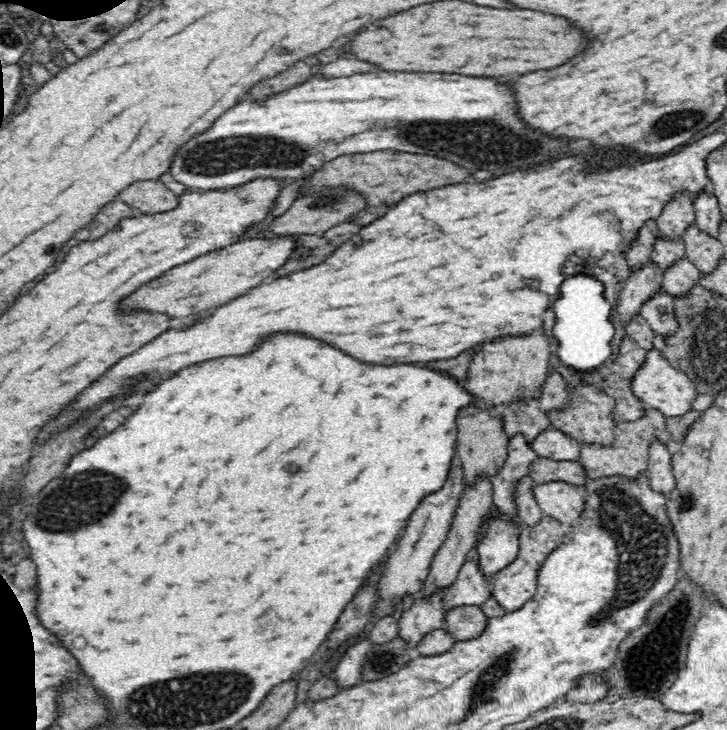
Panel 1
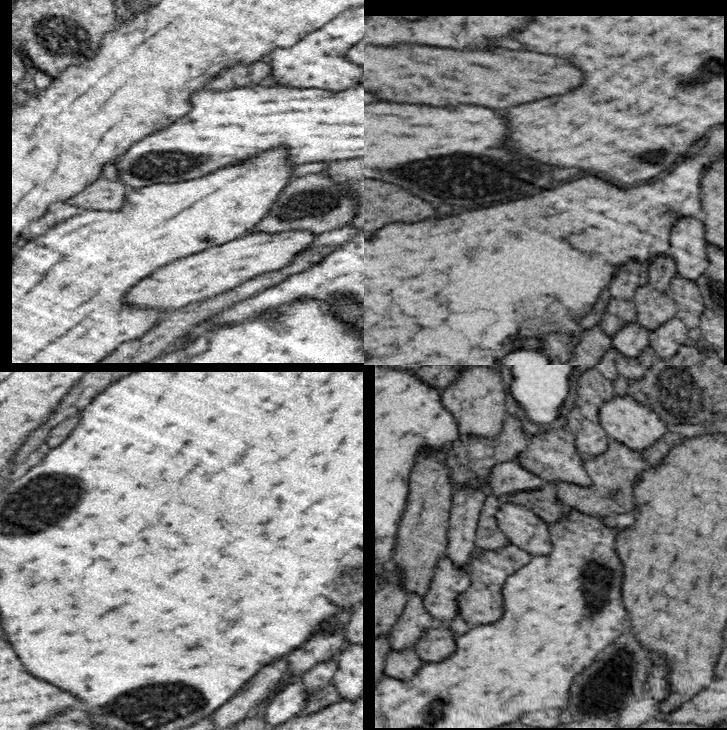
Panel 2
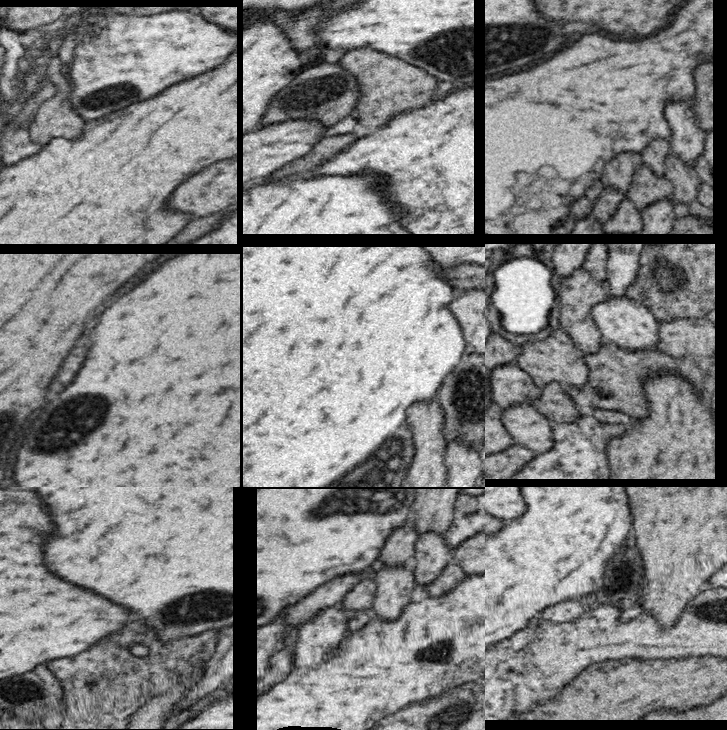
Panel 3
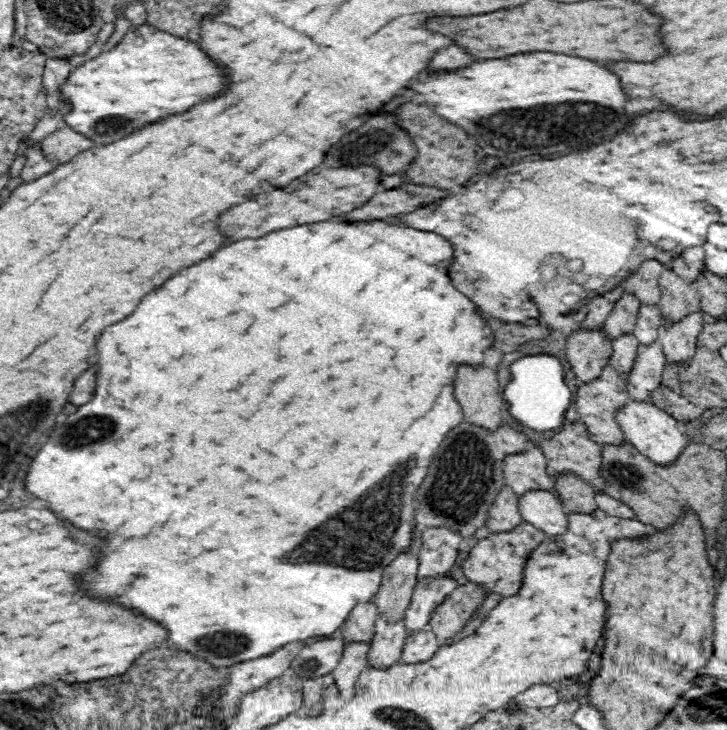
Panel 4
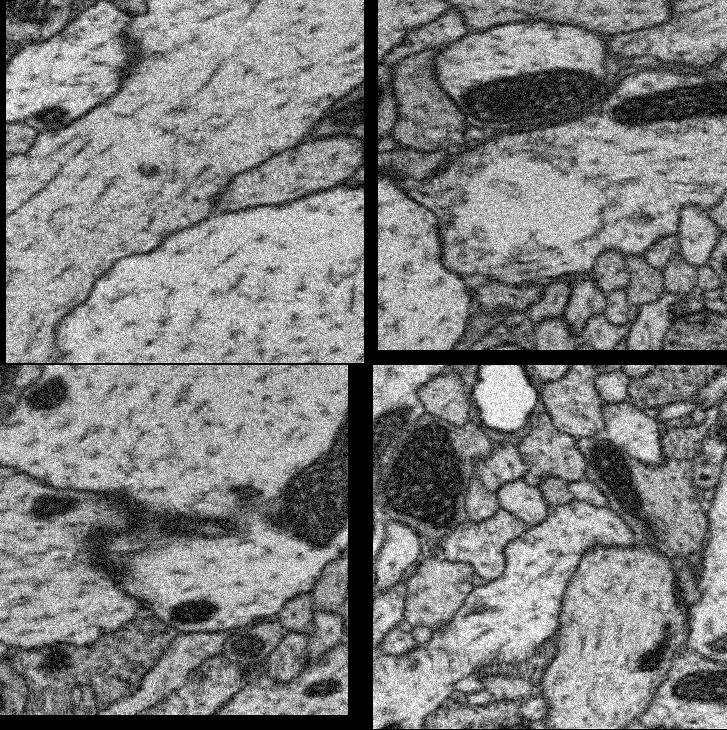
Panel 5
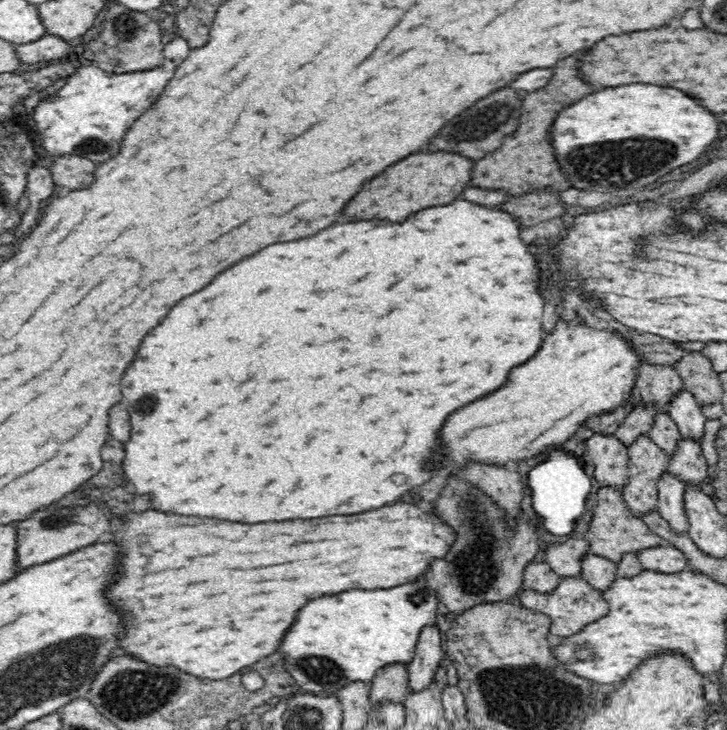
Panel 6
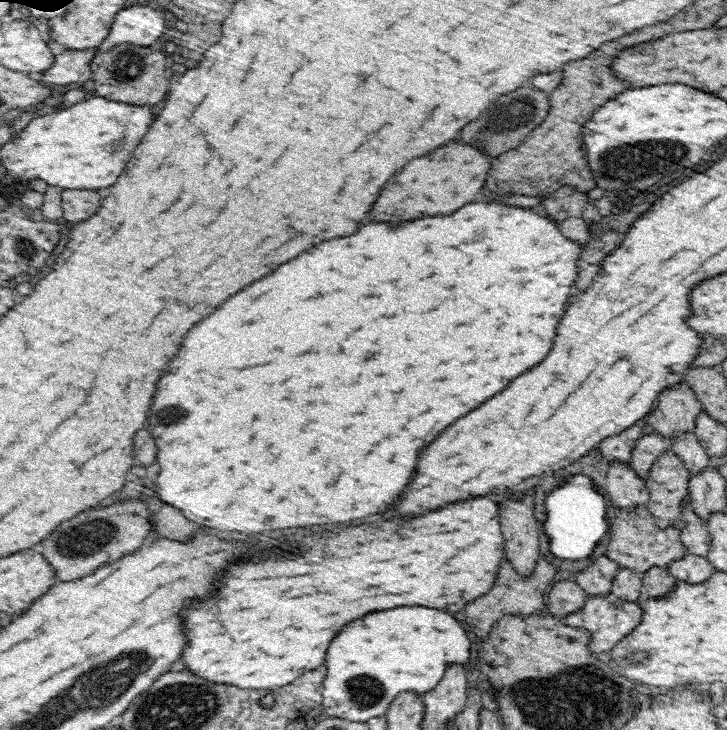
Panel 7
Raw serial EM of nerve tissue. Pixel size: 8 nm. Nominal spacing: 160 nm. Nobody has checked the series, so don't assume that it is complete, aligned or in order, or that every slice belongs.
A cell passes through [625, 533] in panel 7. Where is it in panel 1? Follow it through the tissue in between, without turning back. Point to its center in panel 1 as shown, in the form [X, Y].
[590, 418]

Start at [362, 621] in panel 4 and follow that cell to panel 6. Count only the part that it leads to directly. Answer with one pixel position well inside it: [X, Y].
[355, 699]

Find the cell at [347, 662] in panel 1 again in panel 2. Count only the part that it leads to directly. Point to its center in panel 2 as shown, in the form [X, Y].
[290, 704]

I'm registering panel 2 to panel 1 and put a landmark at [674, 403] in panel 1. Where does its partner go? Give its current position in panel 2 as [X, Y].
[628, 425]

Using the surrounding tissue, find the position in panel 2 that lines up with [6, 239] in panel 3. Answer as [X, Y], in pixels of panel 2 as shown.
[23, 301]

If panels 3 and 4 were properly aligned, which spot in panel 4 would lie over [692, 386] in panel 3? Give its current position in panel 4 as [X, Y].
[696, 477]

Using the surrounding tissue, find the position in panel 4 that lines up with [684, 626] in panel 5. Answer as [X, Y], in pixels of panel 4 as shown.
[718, 646]

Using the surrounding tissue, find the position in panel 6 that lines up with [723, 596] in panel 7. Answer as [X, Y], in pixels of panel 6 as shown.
[703, 595]

